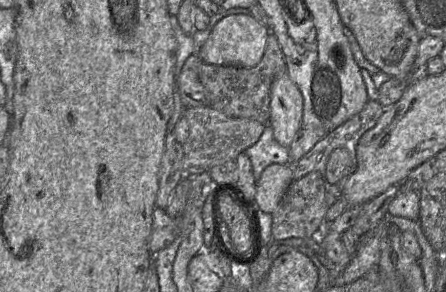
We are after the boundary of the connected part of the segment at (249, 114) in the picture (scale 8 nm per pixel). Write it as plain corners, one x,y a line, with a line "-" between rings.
271,32
260,62
254,67
212,65
202,62
200,80
208,92
210,106
229,117
248,118
267,124
270,119
271,86
286,71
281,46

